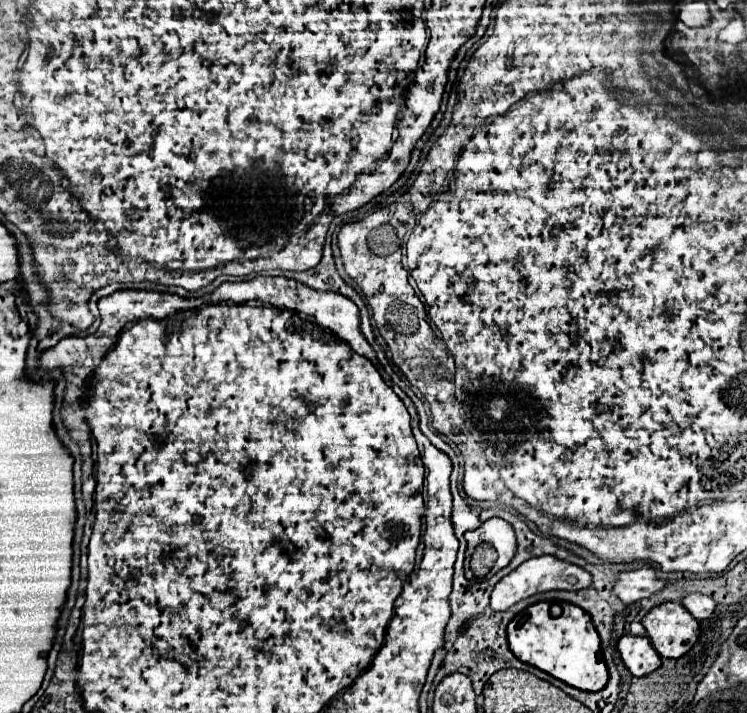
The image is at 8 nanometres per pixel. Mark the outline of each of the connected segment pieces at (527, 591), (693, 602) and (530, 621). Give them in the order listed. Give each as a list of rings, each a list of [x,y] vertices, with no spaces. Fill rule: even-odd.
[[[538,556],[532,560],[526,560],[524,564],[520,564],[520,568],[516,568],[514,572],[510,572],[508,576],[504,576],[490,598],[490,608],[492,610],[508,610],[510,606],[514,606],[516,602],[530,598],[534,594],[540,592],[550,592],[550,590],[582,590],[582,588],[590,588],[592,586],[592,576],[582,570],[580,566],[556,560],[554,556]]]
[[[688,594],[682,604],[688,608],[688,612],[698,620],[708,620],[716,608],[716,602],[710,598],[710,596],[704,596],[704,594]]]
[[[538,602],[528,606],[508,624],[510,650],[522,662],[566,682],[572,688],[598,692],[608,682],[608,668],[600,650],[600,636],[590,616],[568,602]]]

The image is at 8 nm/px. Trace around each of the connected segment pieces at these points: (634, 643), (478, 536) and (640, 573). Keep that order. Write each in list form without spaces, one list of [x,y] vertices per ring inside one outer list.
[[[626,634],[618,642],[618,650],[626,668],[634,676],[646,676],[660,668],[660,654],[654,650],[648,636],[632,636]]]
[[[490,518],[490,520],[482,522],[480,528],[466,532],[464,538],[468,542],[466,556],[472,554],[472,548],[476,548],[476,544],[480,544],[480,540],[488,540],[498,552],[498,562],[496,562],[498,570],[506,568],[516,554],[516,536],[514,536],[510,524],[504,522],[502,518]]]
[[[638,568],[638,570],[628,570],[620,572],[618,580],[614,584],[614,594],[624,602],[632,604],[642,598],[648,598],[660,590],[666,588],[666,582],[660,580],[654,572],[654,568]]]

